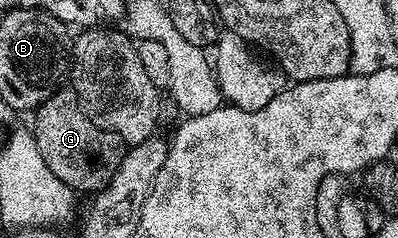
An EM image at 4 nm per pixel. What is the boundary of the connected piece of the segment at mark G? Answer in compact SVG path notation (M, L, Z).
M72 88L55 91L37 107L36 113L32 135L37 140L43 160L47 160L47 168L51 168L51 172L55 172L55 176L59 176L59 180L63 180L63 184L70 186L74 192L81 193L82 190L88 196L93 196L98 190L104 190L125 156L126 147L121 139L106 136L101 127L93 123Z

